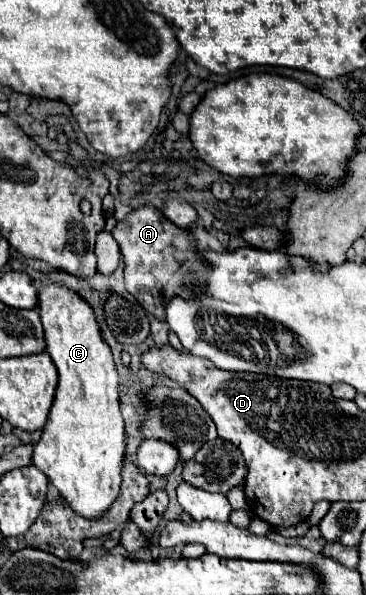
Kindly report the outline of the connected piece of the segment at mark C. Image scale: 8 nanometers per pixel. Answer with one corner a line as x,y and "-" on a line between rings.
41,289
39,315
45,329
47,353
51,355
59,371
59,385
49,413
49,421
43,429
41,439
35,445
33,465
49,477
49,481
59,489
63,501
67,501
67,505
77,515
87,519
99,519
119,497
121,469
125,457
125,423
119,409
119,377
113,353
107,341
103,339
93,307
79,293
71,289

